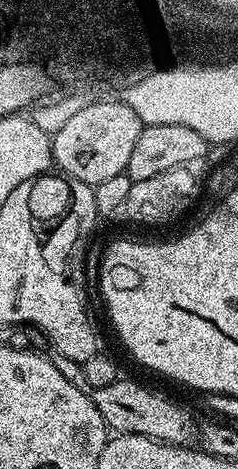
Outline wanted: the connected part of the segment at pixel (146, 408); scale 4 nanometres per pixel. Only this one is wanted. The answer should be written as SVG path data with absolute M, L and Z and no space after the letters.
M57 353L51 355L51 360L54 368L58 368L58 372L62 372L62 376L66 376L66 380L70 380L70 384L74 384L78 392L90 395L109 431L116 434L141 434L159 442L168 442L172 446L187 446L193 441L191 438L194 438L194 426L192 430L191 416L166 395L159 394L156 390L147 390L140 382L124 382L125 380L117 380L114 384L106 384L106 388L92 391L90 384L86 384L81 363Z

